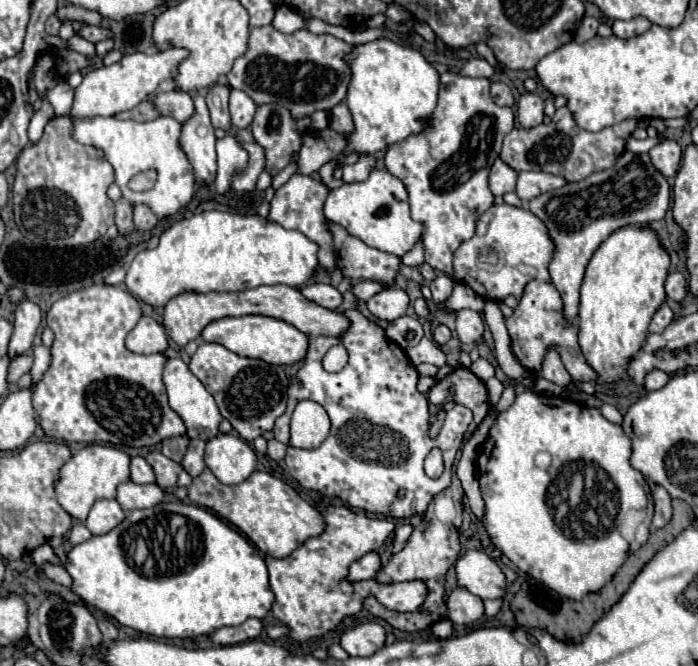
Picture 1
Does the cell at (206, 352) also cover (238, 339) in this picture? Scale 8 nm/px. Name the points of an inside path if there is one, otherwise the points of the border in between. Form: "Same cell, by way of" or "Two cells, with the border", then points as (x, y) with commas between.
Two cells, with the border (199, 341), (219, 343), (219, 345), (223, 345), (223, 347), (237, 355), (250, 357), (251, 359), (261, 359), (265, 363), (285, 368)

